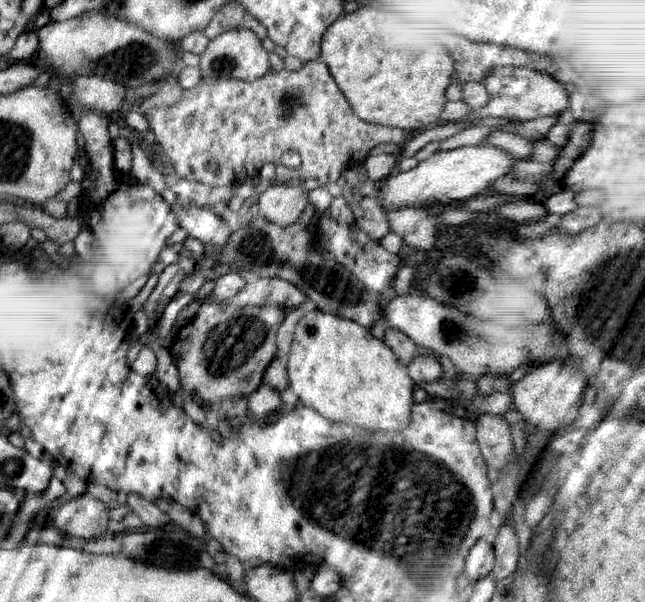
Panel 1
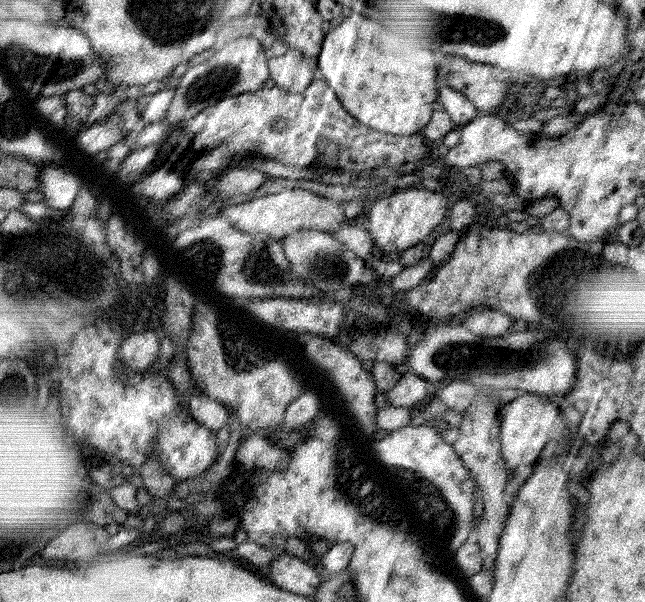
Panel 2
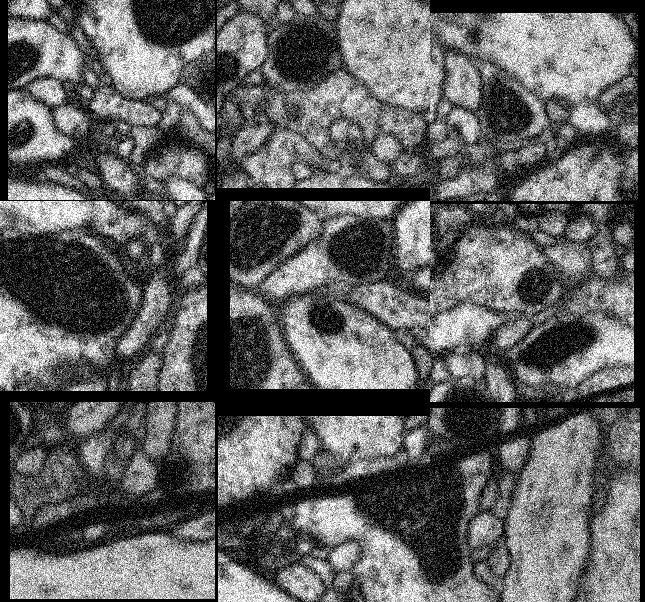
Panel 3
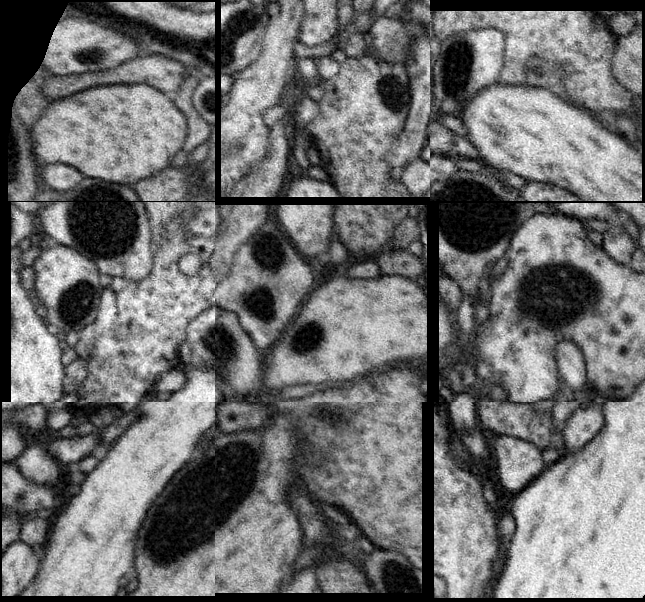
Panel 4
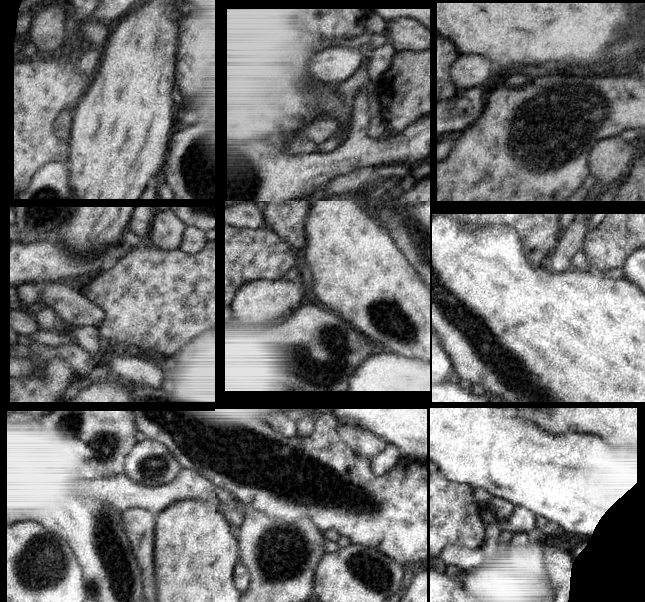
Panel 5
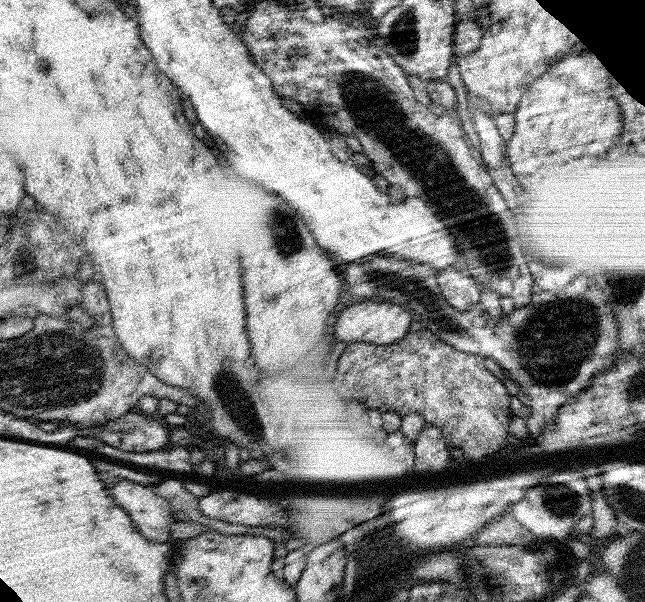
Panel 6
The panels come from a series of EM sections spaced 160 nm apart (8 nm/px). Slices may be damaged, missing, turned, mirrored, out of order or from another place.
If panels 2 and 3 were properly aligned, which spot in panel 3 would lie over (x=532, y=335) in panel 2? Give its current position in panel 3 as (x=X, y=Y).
(x=536, y=334)

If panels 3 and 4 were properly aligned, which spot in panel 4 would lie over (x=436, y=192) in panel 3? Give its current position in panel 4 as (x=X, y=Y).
(x=259, y=133)

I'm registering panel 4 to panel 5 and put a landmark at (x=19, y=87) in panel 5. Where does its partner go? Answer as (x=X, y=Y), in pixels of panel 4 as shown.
(x=579, y=33)

